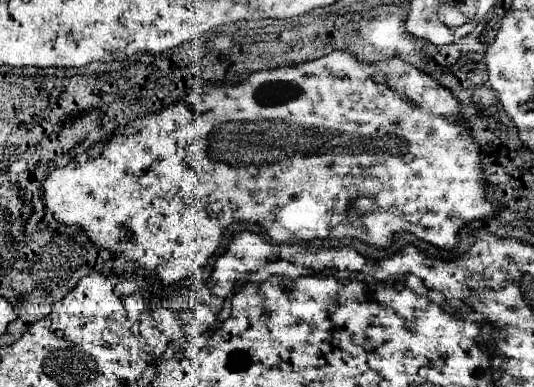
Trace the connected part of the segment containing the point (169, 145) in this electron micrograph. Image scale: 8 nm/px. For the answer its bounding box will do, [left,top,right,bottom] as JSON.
[42,51,494,285]

